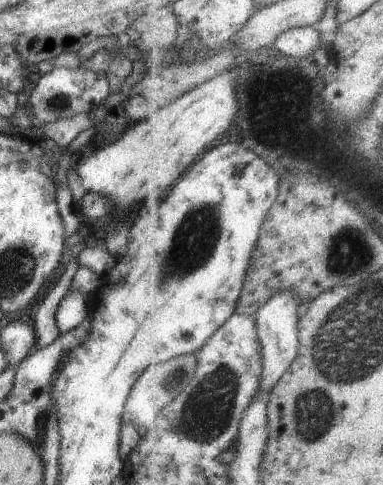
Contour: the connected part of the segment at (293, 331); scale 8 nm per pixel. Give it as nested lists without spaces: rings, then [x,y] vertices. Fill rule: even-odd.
[[[290,292],[275,294],[271,301],[264,305],[256,317],[256,328],[262,343],[264,370],[262,387],[265,392],[272,391],[275,384],[289,371],[291,364],[298,359],[300,348],[299,328],[297,323],[297,306],[299,303]]]

